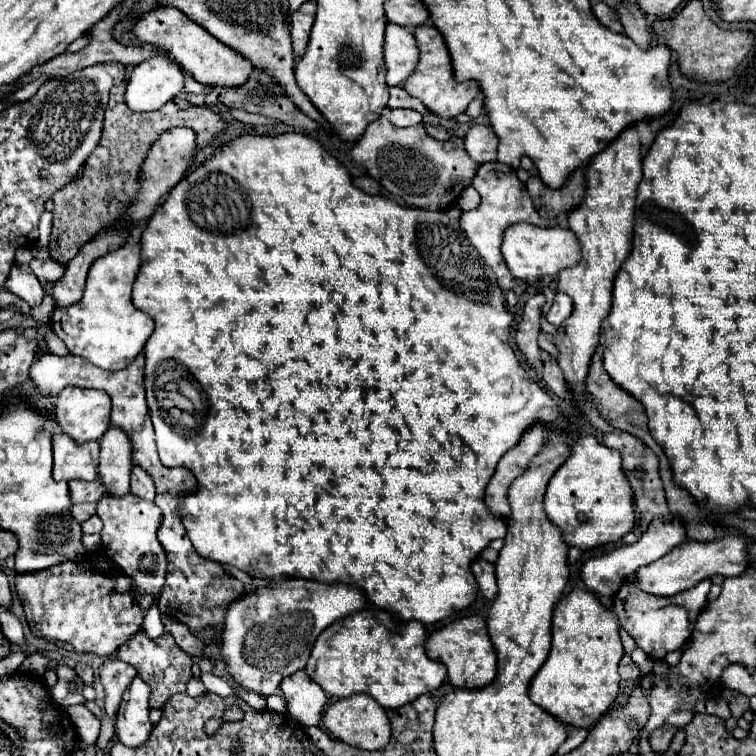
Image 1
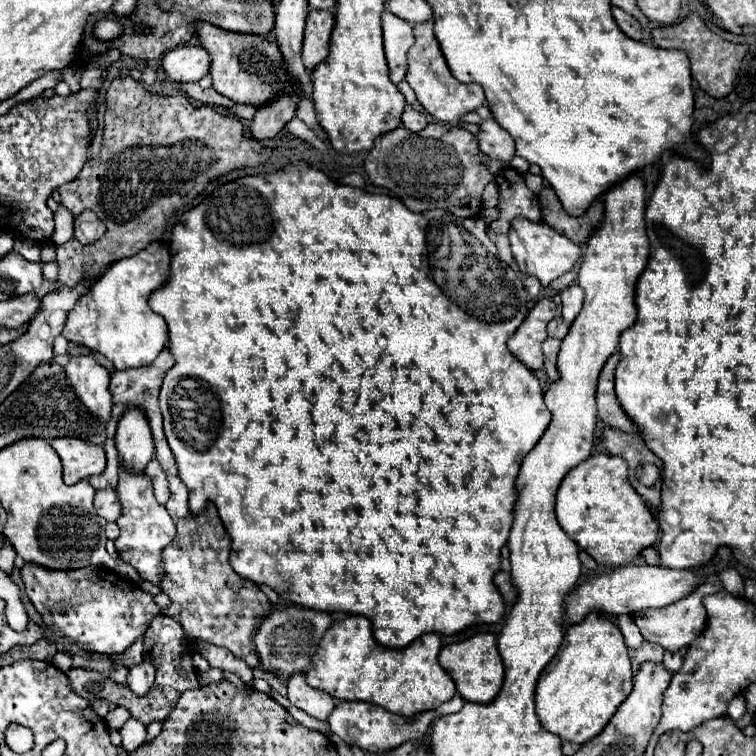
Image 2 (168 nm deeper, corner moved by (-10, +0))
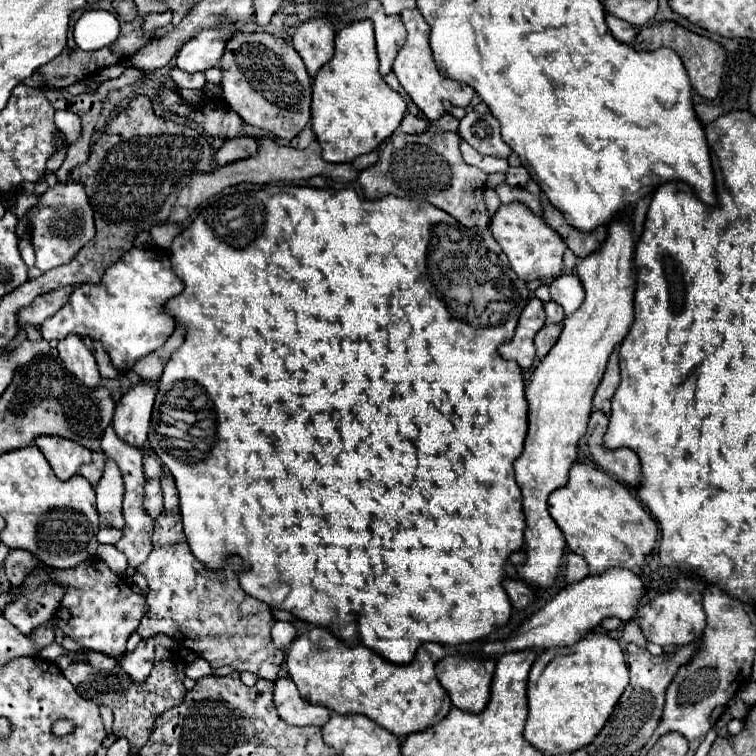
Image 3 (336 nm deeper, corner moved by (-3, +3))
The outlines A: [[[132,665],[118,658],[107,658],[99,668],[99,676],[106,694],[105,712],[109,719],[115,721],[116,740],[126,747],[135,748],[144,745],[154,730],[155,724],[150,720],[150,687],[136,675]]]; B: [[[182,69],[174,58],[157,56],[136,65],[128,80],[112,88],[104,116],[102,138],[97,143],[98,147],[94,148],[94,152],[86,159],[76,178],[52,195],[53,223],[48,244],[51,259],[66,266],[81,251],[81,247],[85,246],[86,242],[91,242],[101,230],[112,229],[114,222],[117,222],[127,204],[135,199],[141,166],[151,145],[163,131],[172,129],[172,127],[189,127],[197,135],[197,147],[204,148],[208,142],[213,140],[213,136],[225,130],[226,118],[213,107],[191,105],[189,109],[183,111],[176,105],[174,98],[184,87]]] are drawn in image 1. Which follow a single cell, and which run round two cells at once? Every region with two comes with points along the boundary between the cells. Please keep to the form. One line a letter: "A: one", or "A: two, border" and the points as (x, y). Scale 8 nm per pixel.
A: two, border (136, 675), (122, 694), (115, 720)
B: two, border (126, 81), (123, 101), (136, 112), (153, 111), (165, 102), (173, 100)

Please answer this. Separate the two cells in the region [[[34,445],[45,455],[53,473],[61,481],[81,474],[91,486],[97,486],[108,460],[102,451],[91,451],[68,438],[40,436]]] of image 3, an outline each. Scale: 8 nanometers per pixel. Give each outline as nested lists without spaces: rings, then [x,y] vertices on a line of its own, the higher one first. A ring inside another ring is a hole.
[[[40,436],[34,445],[45,455],[53,473],[61,481],[69,480],[80,472],[81,466],[92,462],[92,451],[68,438]]]
[[[92,451],[92,462],[81,466],[78,474],[84,476],[91,486],[97,486],[101,475],[103,475],[107,460],[108,458],[105,457],[102,451]]]

